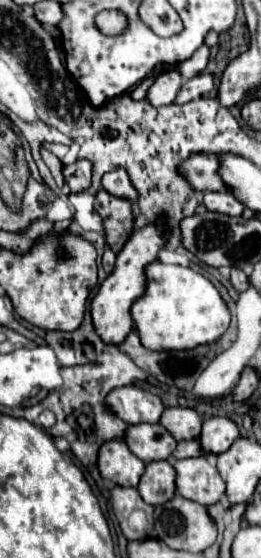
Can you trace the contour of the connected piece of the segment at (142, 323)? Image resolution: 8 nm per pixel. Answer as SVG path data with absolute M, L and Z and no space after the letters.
M150 262L146 266L146 290L130 308L132 320L148 350L192 350L216 342L230 324L230 312L218 290L192 268Z

